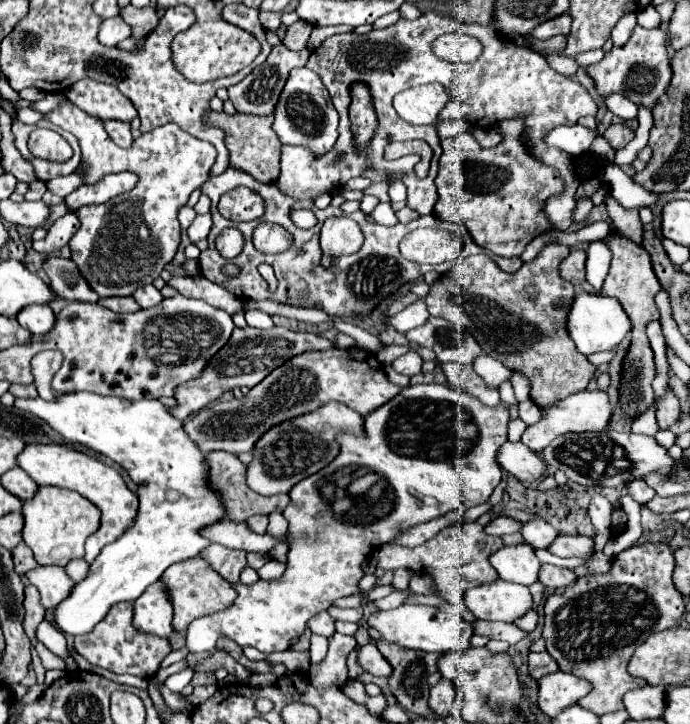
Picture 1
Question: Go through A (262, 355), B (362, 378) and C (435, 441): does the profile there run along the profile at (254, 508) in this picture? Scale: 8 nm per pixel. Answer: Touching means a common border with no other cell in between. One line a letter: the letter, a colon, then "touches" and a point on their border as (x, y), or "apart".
A: apart
B: touches (221, 450)
C: touches (288, 504)

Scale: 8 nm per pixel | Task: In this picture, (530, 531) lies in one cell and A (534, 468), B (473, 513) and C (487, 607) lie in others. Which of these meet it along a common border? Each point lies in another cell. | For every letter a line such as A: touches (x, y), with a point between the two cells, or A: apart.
A: apart
B: apart
C: apart

